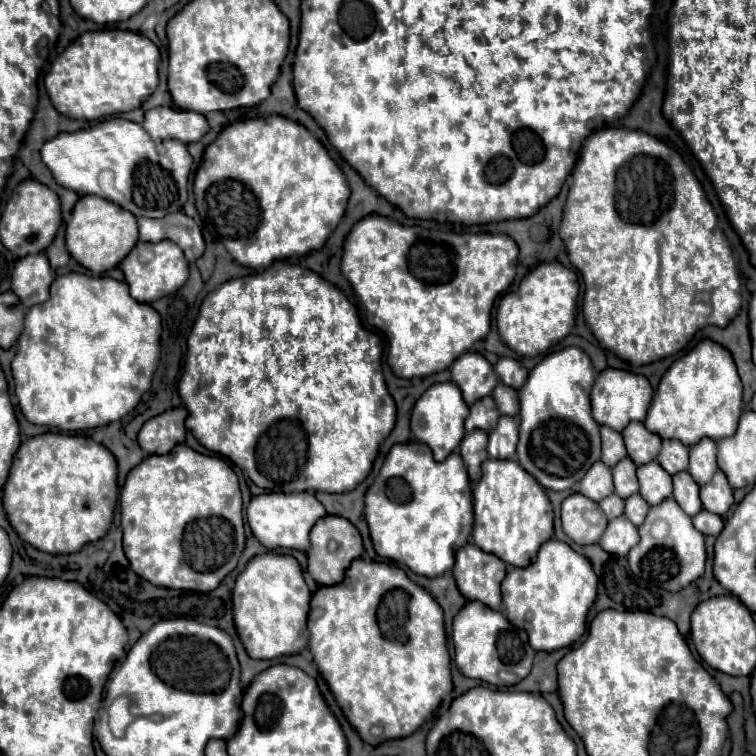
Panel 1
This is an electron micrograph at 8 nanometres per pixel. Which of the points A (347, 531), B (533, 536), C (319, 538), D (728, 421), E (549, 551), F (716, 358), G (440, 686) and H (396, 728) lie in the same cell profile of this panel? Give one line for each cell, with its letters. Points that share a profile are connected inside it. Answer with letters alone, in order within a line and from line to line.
A C
B
D F
E
G H

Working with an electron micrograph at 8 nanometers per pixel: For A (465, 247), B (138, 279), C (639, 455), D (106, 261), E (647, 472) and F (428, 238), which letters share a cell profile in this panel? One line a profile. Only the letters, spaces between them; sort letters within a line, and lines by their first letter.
A F
B
C
D
E

